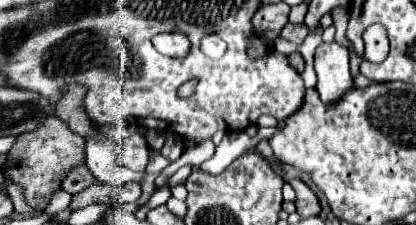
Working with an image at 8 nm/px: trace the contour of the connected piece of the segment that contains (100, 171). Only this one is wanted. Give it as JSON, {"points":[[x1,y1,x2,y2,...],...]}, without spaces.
{"points":[[87,137,87,167,101,183,109,183,109,185,123,185,129,181,141,183,145,177,145,173,117,169,109,141,101,137]]}

